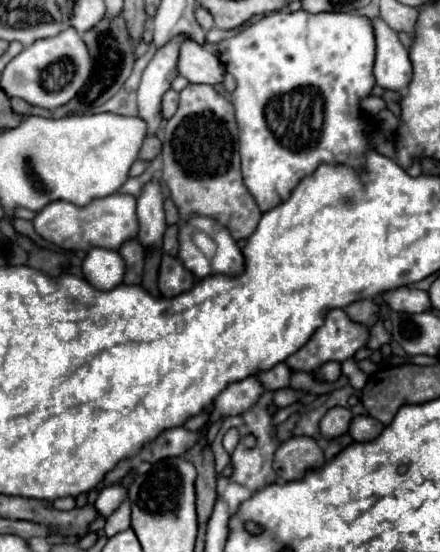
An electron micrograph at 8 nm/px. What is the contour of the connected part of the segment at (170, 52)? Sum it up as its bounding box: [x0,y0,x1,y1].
[138,34,184,136]

